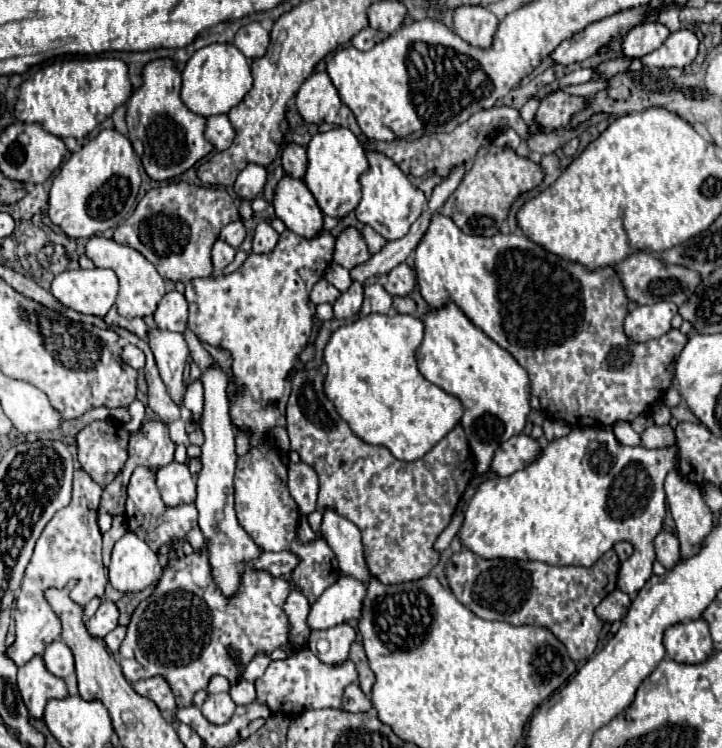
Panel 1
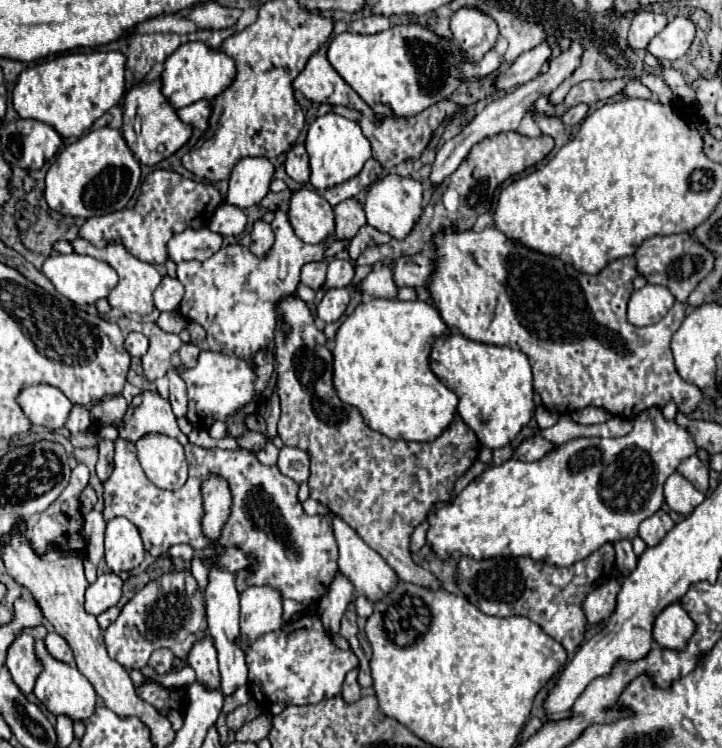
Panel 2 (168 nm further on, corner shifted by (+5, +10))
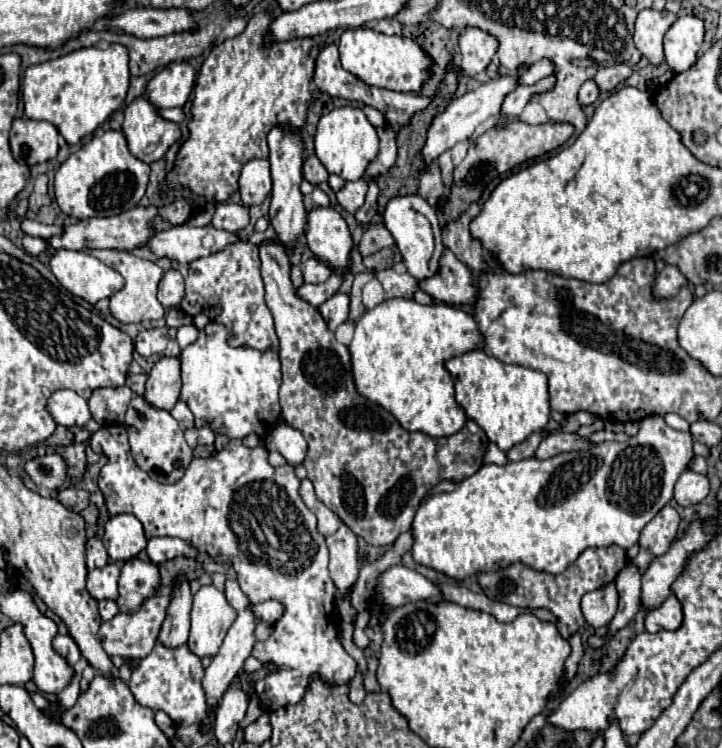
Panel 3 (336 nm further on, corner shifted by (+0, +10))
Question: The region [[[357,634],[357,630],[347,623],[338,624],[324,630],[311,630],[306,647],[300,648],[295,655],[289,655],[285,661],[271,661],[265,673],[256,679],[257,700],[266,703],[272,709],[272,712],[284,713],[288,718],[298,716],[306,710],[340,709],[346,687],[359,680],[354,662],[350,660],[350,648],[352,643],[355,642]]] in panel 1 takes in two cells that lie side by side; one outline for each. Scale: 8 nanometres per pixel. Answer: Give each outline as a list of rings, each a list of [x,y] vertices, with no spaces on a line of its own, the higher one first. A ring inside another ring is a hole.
[[[347,623],[324,630],[311,630],[306,647],[322,663],[329,667],[338,667],[350,660],[350,648],[357,634],[357,630]]]
[[[303,647],[295,655],[289,655],[285,661],[271,661],[265,673],[256,679],[255,687],[258,701],[266,703],[272,712],[281,712],[291,718],[306,710],[340,709],[346,687],[358,680],[357,669],[351,660],[338,667],[329,667],[309,648]]]

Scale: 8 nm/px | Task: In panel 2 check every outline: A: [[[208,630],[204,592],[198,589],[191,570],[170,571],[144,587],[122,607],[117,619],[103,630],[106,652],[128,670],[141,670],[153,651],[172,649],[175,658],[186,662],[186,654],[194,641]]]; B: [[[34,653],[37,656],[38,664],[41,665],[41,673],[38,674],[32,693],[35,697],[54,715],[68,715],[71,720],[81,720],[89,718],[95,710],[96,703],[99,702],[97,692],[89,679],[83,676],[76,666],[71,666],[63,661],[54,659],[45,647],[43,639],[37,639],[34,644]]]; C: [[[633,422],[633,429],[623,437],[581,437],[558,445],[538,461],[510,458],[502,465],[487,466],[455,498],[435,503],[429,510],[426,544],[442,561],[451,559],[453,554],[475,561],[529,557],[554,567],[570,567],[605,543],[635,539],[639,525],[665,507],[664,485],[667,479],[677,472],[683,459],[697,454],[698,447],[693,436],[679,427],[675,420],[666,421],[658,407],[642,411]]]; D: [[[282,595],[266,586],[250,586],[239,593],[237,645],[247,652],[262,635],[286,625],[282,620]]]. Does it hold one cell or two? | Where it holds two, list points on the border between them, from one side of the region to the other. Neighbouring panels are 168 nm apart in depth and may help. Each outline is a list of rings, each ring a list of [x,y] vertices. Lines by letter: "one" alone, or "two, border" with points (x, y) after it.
A: one
B: one
C: one
D: one

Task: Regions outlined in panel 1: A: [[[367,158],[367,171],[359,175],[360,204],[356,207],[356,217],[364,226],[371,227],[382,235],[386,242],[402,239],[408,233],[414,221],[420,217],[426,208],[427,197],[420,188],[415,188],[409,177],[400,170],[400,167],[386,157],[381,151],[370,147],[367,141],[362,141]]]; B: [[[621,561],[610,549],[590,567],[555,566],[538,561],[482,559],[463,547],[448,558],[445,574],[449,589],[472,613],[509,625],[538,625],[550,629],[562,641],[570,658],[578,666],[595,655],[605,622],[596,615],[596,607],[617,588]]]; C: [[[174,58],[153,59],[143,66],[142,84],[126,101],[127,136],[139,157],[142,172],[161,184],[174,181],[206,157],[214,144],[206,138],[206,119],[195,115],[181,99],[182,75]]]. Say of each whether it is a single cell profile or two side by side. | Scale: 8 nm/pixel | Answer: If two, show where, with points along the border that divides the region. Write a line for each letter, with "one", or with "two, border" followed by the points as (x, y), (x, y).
A: one
B: one
C: one

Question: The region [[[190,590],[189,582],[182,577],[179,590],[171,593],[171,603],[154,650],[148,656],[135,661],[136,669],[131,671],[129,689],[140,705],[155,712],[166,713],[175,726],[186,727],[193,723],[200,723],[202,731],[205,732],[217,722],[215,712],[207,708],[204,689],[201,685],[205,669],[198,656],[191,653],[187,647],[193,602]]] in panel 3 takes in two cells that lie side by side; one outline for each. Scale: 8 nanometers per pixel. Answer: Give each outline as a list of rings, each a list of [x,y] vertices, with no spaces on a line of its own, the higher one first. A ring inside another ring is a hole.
[[[182,577],[179,590],[171,593],[171,603],[167,609],[167,615],[158,634],[157,644],[170,649],[178,649],[187,644],[191,629],[190,612],[193,595],[190,592],[189,582]]]
[[[156,644],[154,650],[148,656],[136,660],[135,665],[136,669],[131,671],[129,689],[140,705],[166,713],[177,727],[200,723],[205,732],[211,725],[216,725],[215,712],[207,708],[201,685],[205,669],[198,656],[189,651],[187,644],[178,649]]]

